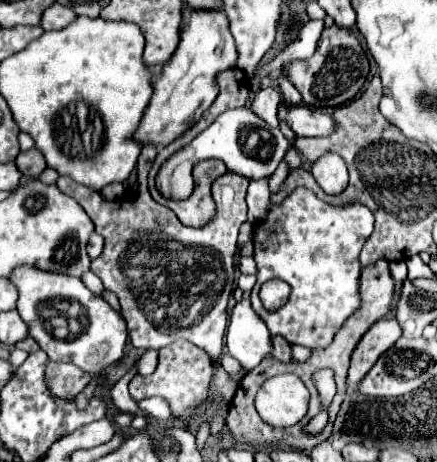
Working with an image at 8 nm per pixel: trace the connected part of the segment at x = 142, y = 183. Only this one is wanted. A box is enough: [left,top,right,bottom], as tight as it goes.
[56,145,248,427]

